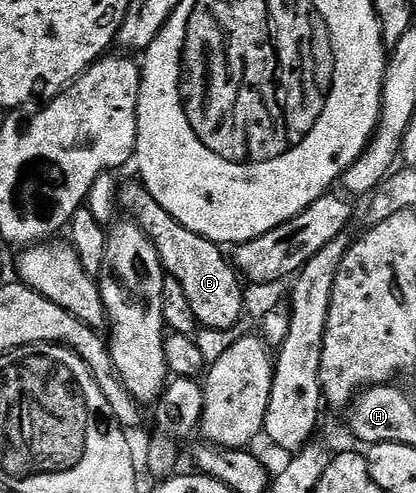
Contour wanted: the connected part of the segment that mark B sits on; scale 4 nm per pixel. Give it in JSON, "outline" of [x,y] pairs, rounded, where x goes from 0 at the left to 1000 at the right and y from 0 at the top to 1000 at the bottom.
{"outline":[[[341,369],[325,373],[300,371],[284,383],[284,420],[305,428],[322,452],[337,454],[349,475],[368,491],[368,499],[382,517],[382,529],[392,535],[394,554],[409,566],[435,572],[435,588],[445,588],[445,604],[454,604],[454,621],[464,629],[464,645],[474,645],[481,667],[512,671],[550,671],[567,663],[570,653],[584,641],[584,584],[579,562],[565,548],[563,533],[536,521],[538,505],[507,487],[495,487],[483,475],[464,475],[445,458],[428,454],[421,444],[399,430],[387,416],[358,394],[353,379]]]}

